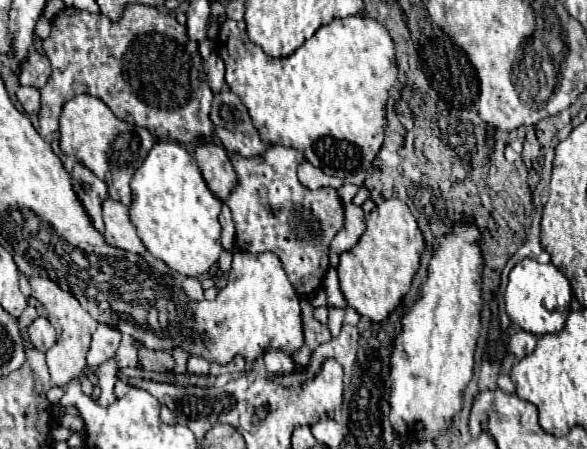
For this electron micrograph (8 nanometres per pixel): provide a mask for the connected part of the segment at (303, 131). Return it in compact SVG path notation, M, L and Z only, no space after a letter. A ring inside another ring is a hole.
M368 16L334 18L330 24L318 28L294 54L272 58L250 42L244 22L226 18L218 32L218 54L226 64L226 82L230 90L240 96L242 104L248 108L264 144L296 148L312 166L322 168L326 174L342 176L342 180L352 180L352 176L364 174L372 166L384 140L384 106L388 90L396 82L398 72L392 38L380 22Z

